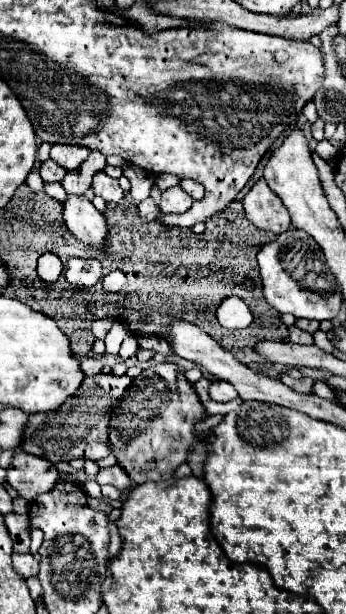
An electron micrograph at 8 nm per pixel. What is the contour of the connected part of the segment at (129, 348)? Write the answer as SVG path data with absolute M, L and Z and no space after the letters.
M128 335L121 344L119 355L125 360L135 354L138 349L137 338L133 335Z

